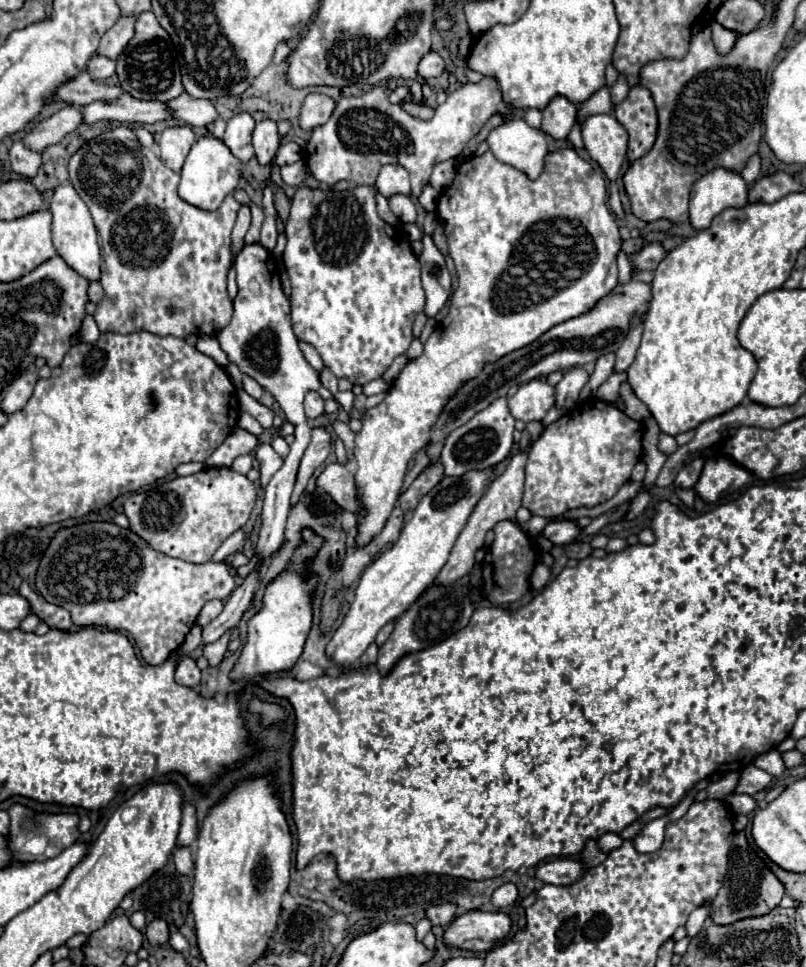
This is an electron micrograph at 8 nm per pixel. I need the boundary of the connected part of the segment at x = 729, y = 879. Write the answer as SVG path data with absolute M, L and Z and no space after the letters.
M737 832L731 852L729 852L729 872L723 880L723 886L717 894L717 898L711 904L711 920L715 924L733 924L743 918L765 916L773 908L779 906L783 896L785 896L785 886L765 864L765 860L761 858L761 852L749 846L745 832Z

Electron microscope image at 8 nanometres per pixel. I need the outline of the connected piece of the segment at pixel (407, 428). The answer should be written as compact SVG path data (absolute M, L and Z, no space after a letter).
M573 148L549 152L545 156L545 168L535 180L527 178L525 172L499 162L493 152L473 156L459 166L453 184L441 194L437 214L445 224L459 288L452 294L453 308L449 304L449 314L437 324L437 330L425 342L423 354L407 362L391 384L385 400L367 410L361 420L363 426L357 432L353 448L359 466L355 474L357 500L365 510L363 516L357 512L357 548L367 546L383 530L399 498L407 462L427 444L431 426L449 396L453 396L453 392L457 392L457 388L469 378L477 376L485 364L531 344L557 324L589 312L619 284L617 254L623 240L617 230L617 220L607 206L605 180Z

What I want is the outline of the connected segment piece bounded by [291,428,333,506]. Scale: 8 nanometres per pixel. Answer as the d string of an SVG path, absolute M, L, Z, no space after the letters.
M313 428L311 442L309 442L309 446L307 446L307 450L305 450L305 454L301 458L301 466L299 466L295 490L293 490L293 496L291 496L291 504L293 506L299 502L299 498L301 498L303 490L305 490L309 478L315 472L315 468L319 468L327 460L329 452L331 452L331 446L333 446L331 436L323 428Z

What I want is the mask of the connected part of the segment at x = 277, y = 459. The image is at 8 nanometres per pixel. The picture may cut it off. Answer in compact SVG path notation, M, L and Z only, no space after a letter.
M259 444L257 450L255 450L255 458L259 462L259 472L261 472L261 488L265 488L271 480L271 476L281 468L283 460L281 456L271 448L271 444Z

